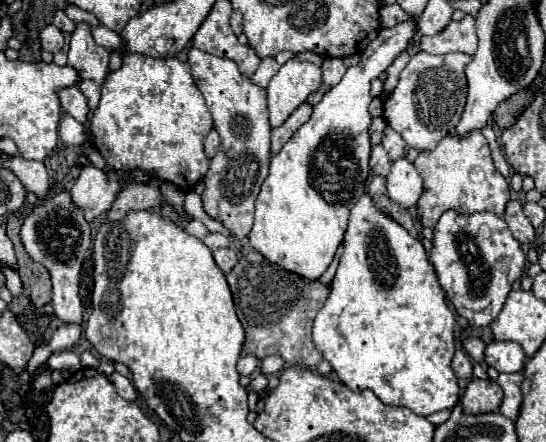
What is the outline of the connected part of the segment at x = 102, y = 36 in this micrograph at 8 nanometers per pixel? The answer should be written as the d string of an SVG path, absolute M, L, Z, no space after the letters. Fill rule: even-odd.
M102 25L92 27L92 37L94 37L96 45L102 47L108 47L108 43L122 43L122 39L120 39L120 35L116 31L110 31L110 29L102 27Z

